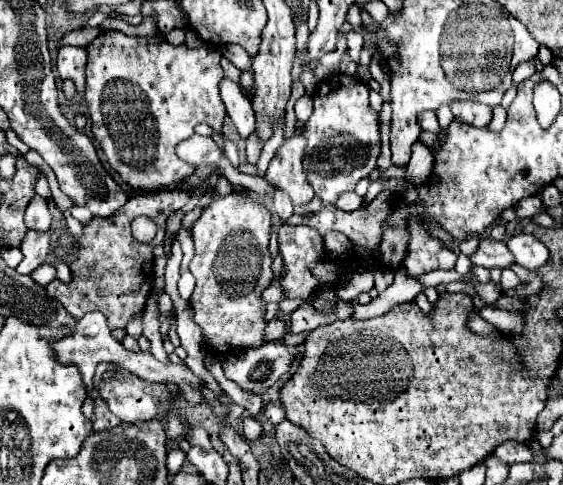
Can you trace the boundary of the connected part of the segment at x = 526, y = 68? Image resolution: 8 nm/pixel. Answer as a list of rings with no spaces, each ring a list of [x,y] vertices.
[[[526,61],[526,63],[520,63],[514,71],[514,85],[520,85],[524,79],[530,79],[534,75],[536,67],[534,67],[534,61]]]

